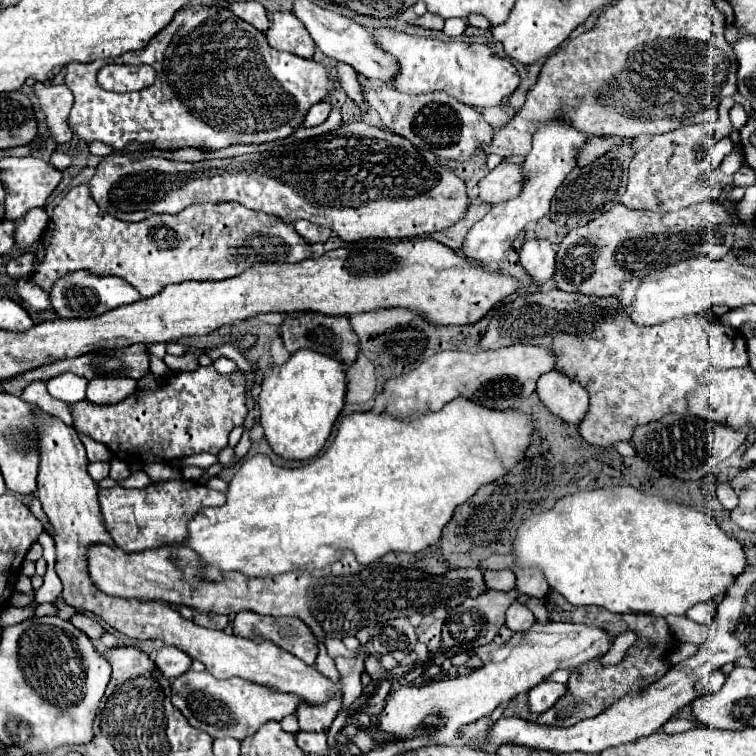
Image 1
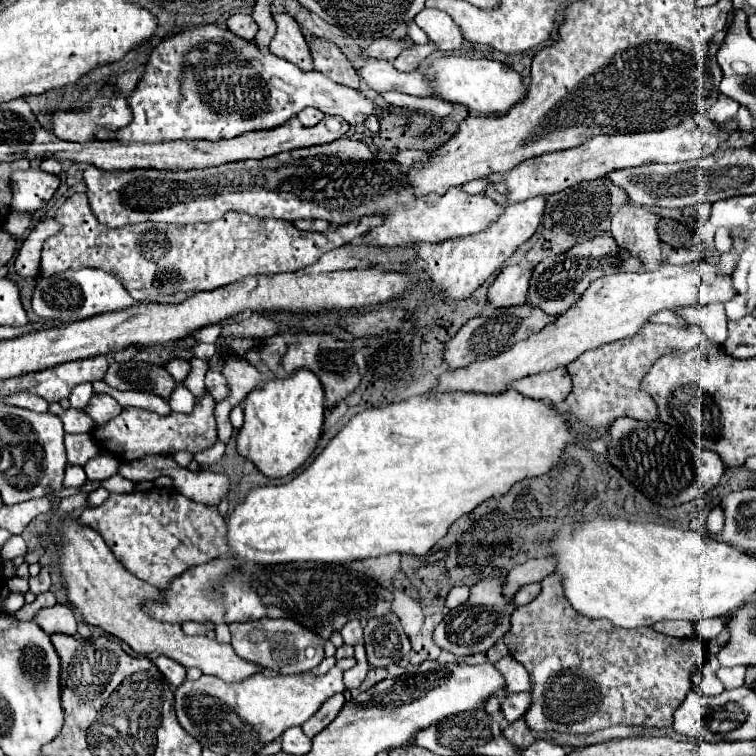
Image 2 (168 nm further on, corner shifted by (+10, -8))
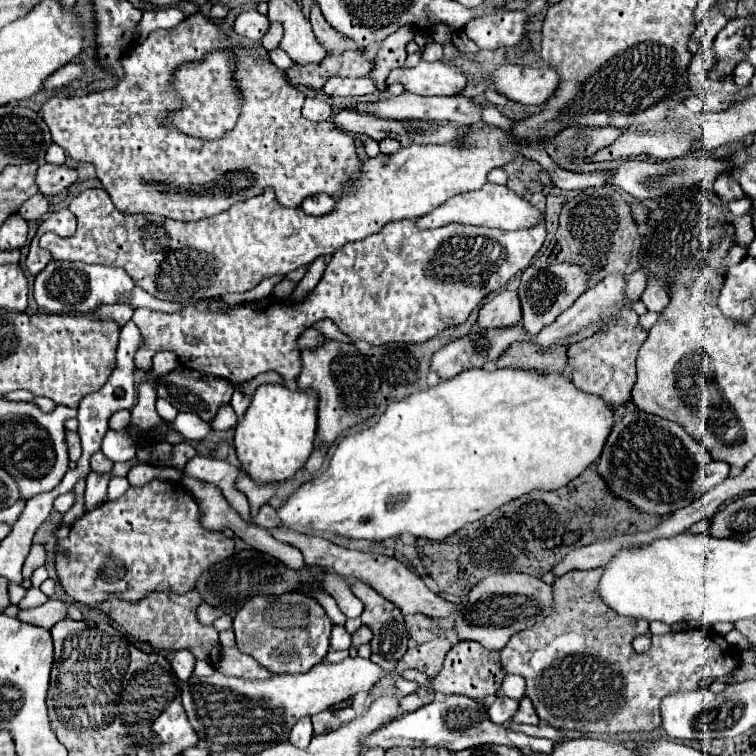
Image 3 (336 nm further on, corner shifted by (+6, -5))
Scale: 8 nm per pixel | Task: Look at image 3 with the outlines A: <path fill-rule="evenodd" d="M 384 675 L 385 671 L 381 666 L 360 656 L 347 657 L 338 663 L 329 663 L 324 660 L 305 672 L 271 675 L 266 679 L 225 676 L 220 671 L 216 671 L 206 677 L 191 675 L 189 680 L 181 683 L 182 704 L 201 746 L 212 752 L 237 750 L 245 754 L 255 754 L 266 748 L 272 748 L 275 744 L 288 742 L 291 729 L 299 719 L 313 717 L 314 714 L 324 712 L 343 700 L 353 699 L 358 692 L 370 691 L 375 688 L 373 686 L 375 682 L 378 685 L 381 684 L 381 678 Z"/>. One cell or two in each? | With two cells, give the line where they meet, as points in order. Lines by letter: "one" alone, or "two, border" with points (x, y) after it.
A: one

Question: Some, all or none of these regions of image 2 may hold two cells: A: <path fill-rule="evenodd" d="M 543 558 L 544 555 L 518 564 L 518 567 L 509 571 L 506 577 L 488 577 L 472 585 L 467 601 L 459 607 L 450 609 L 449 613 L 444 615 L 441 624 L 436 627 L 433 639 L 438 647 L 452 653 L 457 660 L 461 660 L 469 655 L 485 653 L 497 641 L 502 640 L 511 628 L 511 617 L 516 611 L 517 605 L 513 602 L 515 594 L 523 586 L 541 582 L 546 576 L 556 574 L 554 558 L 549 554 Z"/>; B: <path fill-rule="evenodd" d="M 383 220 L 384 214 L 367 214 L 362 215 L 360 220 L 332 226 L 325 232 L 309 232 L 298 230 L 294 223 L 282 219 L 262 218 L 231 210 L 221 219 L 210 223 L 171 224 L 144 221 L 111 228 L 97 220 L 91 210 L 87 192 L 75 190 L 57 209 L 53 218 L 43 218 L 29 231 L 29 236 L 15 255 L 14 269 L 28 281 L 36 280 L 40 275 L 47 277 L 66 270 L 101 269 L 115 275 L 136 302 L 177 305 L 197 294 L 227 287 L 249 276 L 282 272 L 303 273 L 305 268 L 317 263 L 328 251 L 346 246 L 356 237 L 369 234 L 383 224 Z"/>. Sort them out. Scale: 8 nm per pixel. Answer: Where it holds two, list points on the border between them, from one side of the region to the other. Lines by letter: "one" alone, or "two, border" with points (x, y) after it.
A: two, border (505, 577), (505, 583), (501, 590), (506, 598), (512, 599)
B: two, border (53, 218), (61, 225), (61, 230), (50, 236), (41, 247), (39, 259), (40, 274)

